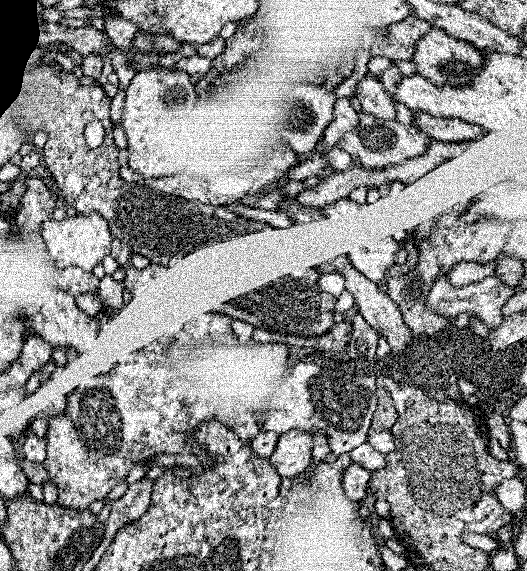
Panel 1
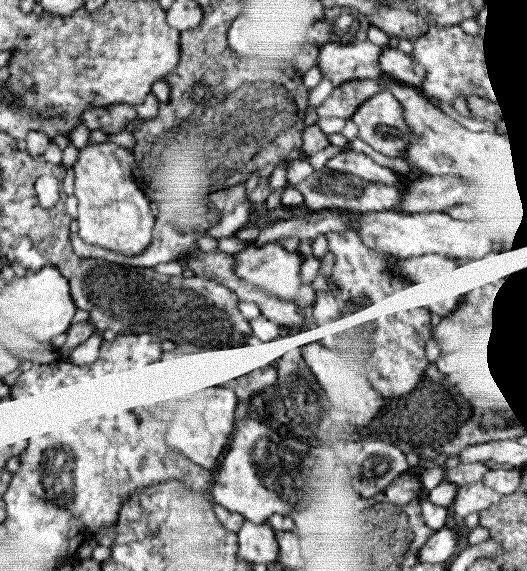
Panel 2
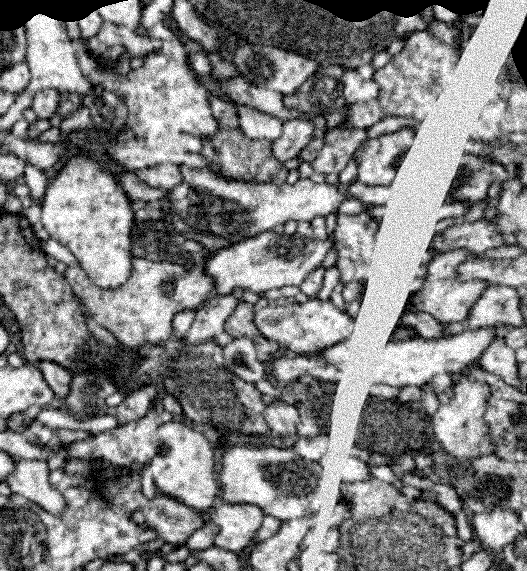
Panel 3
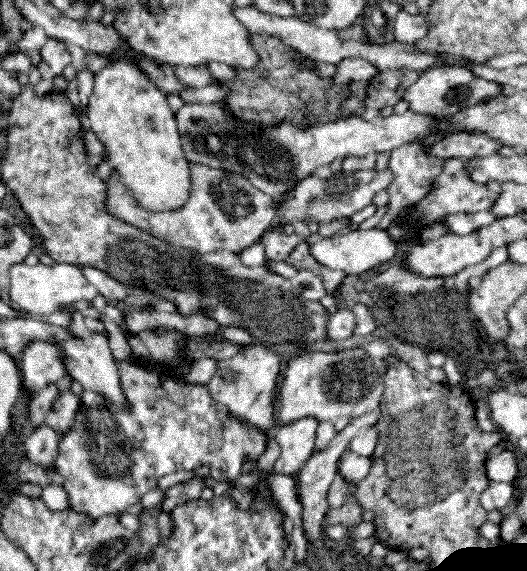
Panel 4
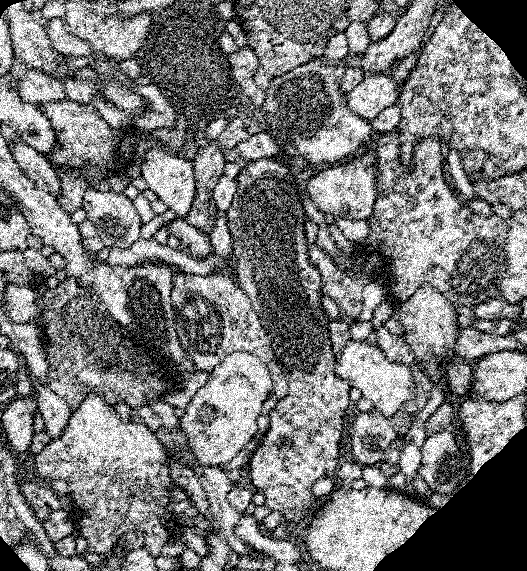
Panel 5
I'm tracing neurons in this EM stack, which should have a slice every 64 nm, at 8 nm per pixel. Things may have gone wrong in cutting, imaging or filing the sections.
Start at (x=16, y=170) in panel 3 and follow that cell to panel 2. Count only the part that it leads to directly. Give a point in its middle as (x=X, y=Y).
(x=37, y=142)

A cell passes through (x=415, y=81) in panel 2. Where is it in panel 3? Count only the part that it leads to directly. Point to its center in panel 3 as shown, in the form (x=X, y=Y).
(x=356, y=90)

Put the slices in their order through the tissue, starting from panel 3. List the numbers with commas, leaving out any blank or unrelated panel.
3, 4, 5, 1, 2

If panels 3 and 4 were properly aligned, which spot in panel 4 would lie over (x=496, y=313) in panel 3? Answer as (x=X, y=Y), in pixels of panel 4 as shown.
(x=524, y=204)

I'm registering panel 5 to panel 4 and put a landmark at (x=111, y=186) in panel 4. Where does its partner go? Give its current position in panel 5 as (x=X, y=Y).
(x=266, y=402)

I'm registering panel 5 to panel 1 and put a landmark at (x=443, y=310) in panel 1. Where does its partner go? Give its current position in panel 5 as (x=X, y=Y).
(x=150, y=98)

